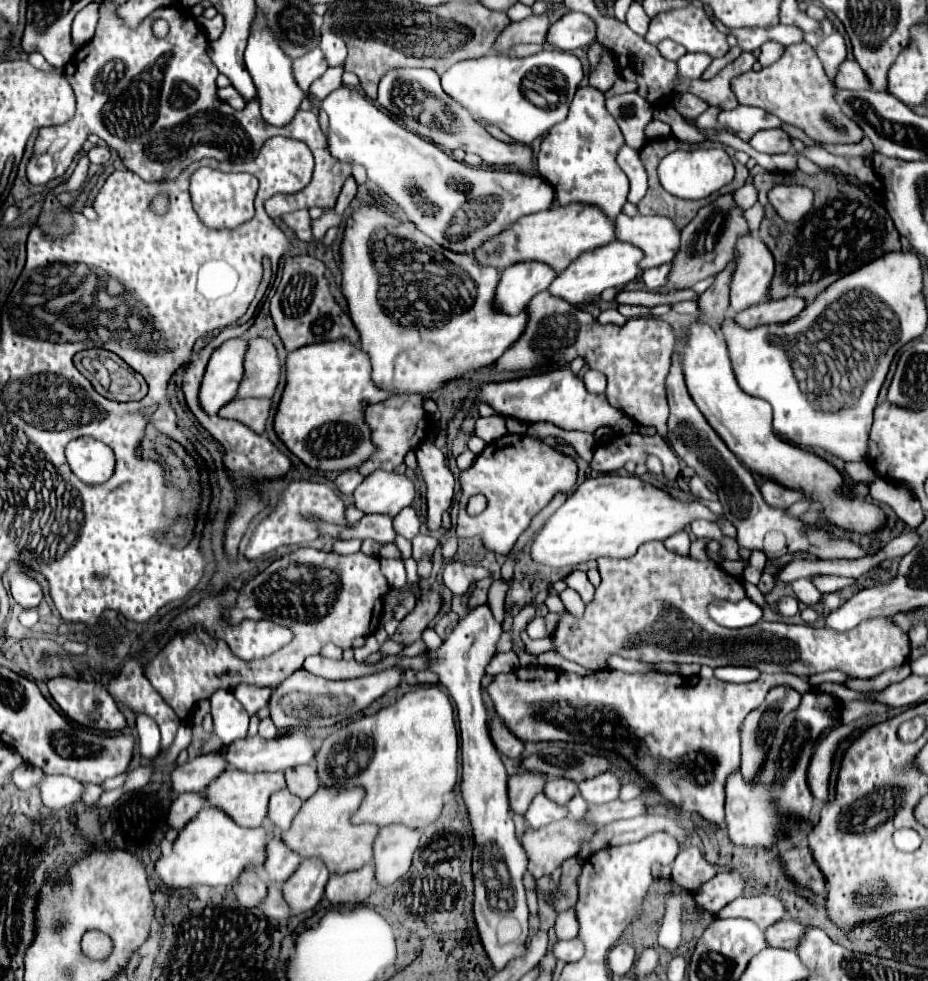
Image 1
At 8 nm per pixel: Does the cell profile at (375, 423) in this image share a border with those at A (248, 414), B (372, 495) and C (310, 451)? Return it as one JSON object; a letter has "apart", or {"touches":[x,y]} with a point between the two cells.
{"A":"apart","B":{"touches":[381,469]},"C":{"touches":[370,429]}}

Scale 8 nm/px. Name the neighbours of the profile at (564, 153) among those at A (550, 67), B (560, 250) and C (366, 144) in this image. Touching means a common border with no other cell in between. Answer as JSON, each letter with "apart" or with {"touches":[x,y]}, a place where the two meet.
{"A":{"touches":[566,115]},"B":{"touches":[587,203]},"C":{"touches":[549,185]}}

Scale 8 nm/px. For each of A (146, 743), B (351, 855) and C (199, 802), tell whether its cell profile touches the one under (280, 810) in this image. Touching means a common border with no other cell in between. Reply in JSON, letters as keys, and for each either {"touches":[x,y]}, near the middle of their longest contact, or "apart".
{"A":"apart","B":{"touches":[293,819]},"C":"apart"}

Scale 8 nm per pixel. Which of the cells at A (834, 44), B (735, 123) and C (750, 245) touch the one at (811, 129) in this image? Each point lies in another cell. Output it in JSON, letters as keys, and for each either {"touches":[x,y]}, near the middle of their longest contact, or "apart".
{"A":{"touches":[822,66]},"B":{"touches":[763,109]},"C":"apart"}

